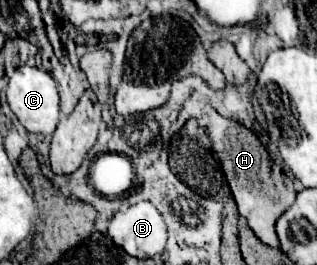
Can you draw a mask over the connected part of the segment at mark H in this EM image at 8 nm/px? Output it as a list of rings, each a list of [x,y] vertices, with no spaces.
[[[208,108],[208,134],[212,140],[212,148],[220,158],[222,170],[226,174],[226,180],[230,184],[232,196],[238,204],[238,212],[240,216],[244,216],[252,228],[252,232],[268,246],[278,248],[278,236],[276,236],[276,220],[280,218],[280,214],[284,214],[284,210],[288,210],[290,204],[284,202],[276,202],[278,194],[276,194],[276,186],[272,182],[272,164],[270,164],[270,156],[264,148],[264,144],[258,140],[258,136],[248,130],[244,124],[236,122],[236,120],[228,120],[224,116],[220,116],[214,108]]]

